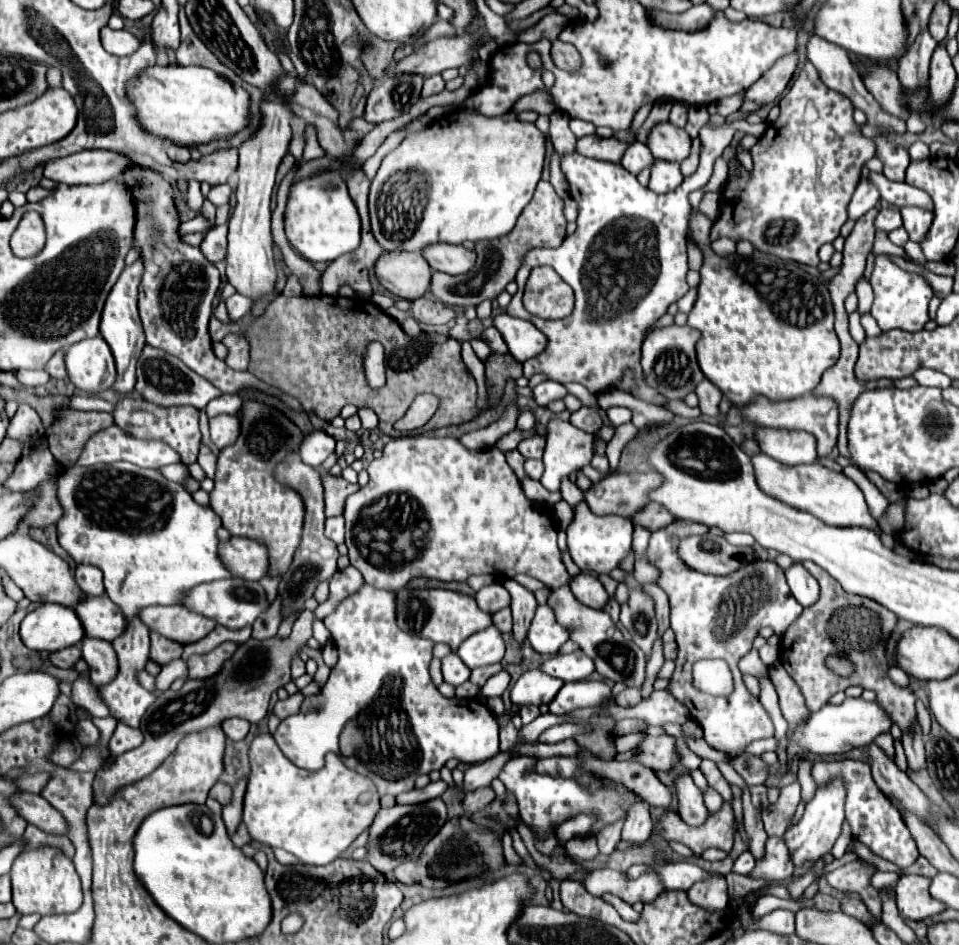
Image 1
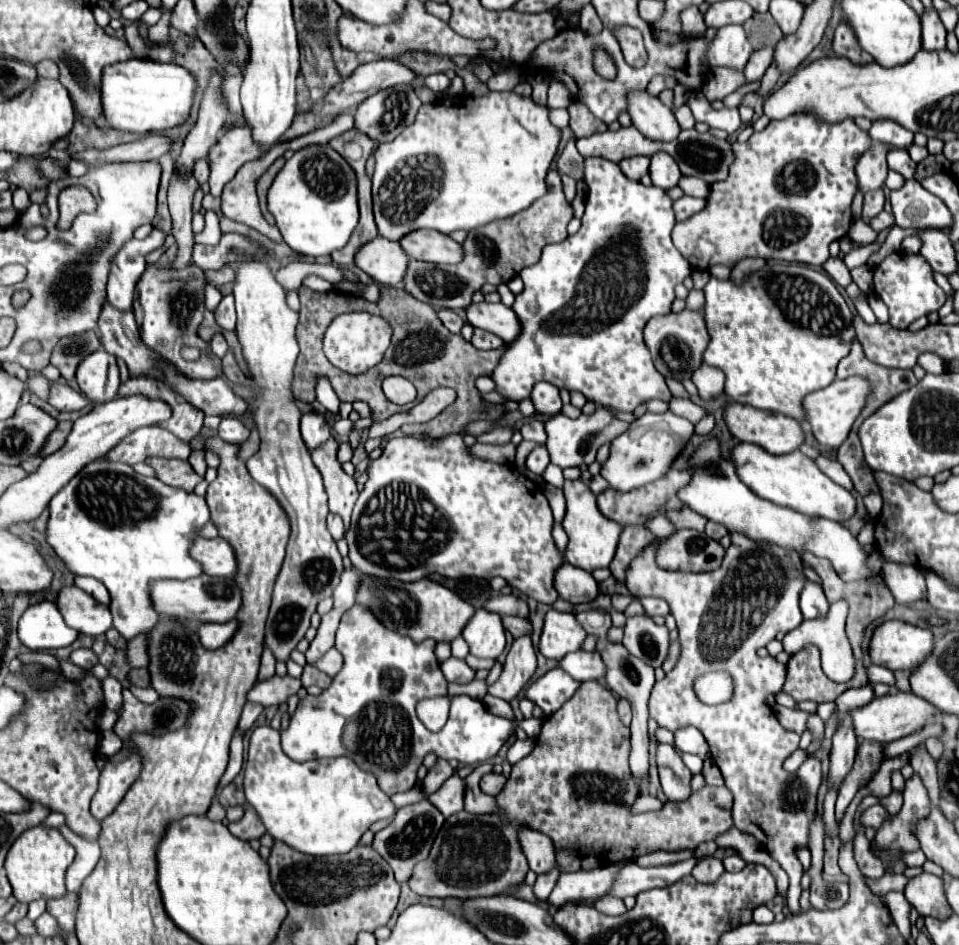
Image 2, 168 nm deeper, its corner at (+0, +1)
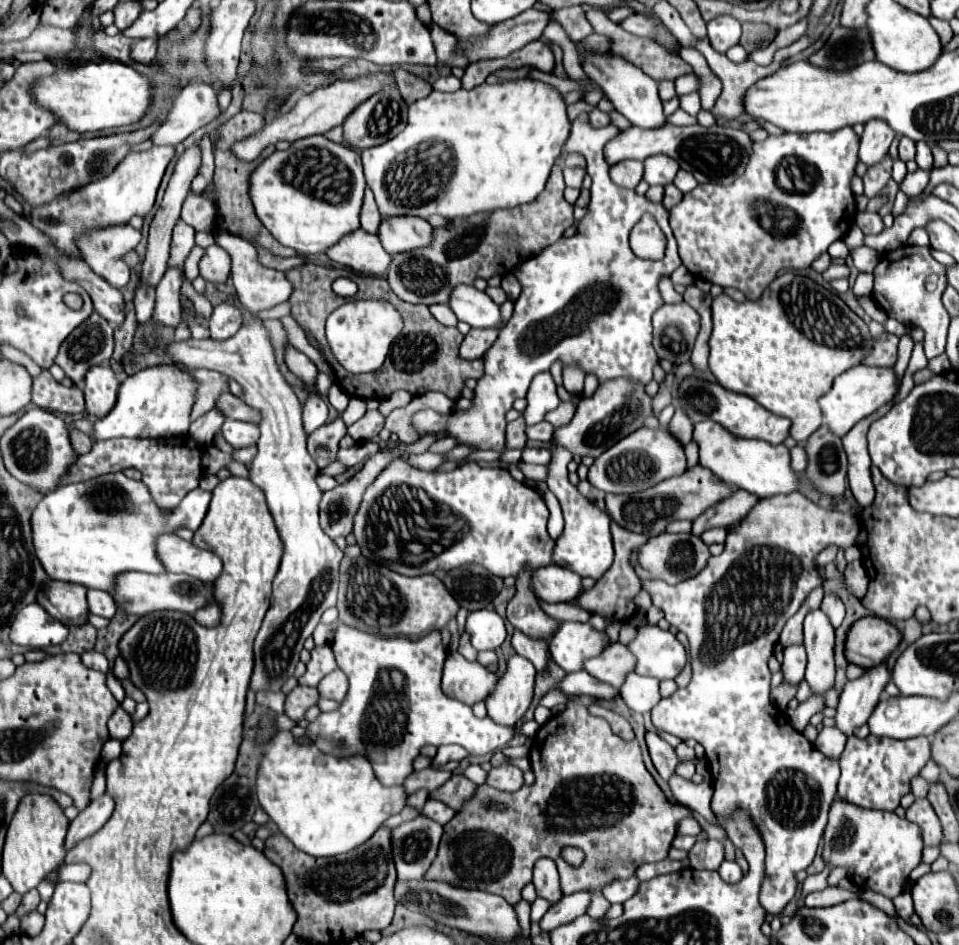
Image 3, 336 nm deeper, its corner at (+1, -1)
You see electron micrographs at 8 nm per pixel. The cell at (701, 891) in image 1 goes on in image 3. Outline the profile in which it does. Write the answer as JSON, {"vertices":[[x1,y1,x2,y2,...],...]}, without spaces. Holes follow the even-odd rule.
{"vertices":[[698,841,688,851,688,859,694,869,718,869,724,861,724,847,720,841]]}

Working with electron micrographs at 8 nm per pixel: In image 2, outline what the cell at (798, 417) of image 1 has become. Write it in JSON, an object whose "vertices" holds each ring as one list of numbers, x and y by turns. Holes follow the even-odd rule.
{"vertices":[[849,377,849,379,835,379,829,387,819,389,809,393,803,399,803,411,805,411,805,421,811,427,811,433,815,435,817,443,823,449,837,449,845,439,847,433,857,419,861,407,865,405,865,397,869,395,869,383,863,377]]}

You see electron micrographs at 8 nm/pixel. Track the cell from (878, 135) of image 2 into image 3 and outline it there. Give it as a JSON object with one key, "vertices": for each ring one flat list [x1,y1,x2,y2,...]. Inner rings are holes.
{"vertices":[[902,137,902,141,900,141,900,159,902,161,910,161,910,159,914,159,914,155,916,155,916,147,914,147,914,141,912,139,908,139,908,137]]}

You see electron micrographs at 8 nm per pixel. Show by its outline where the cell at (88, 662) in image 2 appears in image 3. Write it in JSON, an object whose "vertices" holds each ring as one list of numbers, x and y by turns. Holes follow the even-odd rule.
{"vertices":[[88,651,82,655,82,663,90,669,96,669,96,671,102,671,102,673,108,673,110,665,108,665,108,659,102,655,102,653,96,653,96,651]]}

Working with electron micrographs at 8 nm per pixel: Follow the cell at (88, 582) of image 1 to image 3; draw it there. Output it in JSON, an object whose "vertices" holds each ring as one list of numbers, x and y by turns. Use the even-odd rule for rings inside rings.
{"vertices":[[90,589,90,591,88,591,88,609,90,609,90,613,94,613,94,615,112,619,118,607,116,607,116,603,112,601,112,597,110,597,108,593,98,591,98,589]]}

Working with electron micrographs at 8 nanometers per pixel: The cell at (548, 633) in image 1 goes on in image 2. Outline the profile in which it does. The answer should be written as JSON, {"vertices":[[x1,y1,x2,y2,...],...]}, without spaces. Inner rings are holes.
{"vertices":[[549,609,543,623,543,633,539,639,539,651,547,659,563,659,571,651,579,651,587,633,577,623,575,615]]}

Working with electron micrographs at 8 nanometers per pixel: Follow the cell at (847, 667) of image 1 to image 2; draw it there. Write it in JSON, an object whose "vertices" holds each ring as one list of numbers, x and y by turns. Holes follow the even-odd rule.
{"vertices":[[845,601,833,603,825,617,813,619,813,621,803,621,797,629,793,629,791,633,787,633,783,637,785,653,793,655,793,653,797,653,801,647,805,647,809,643,817,645,821,652,822,669,827,677,837,683,847,683,855,675,855,659,853,659,849,639,845,635,845,617,847,617,847,603]]}

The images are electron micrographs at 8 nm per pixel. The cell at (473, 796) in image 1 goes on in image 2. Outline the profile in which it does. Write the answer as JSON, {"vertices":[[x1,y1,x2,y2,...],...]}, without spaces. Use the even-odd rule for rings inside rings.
{"vertices":[[489,773,489,775,485,775,483,779,481,779,481,791,485,791,487,795,497,795,501,789,503,789,503,785,505,785,505,777,503,775,499,775,499,773]]}

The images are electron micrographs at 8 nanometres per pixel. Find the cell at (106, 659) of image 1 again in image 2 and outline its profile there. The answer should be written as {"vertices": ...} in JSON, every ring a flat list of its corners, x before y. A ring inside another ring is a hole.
{"vertices":[[107,675,103,681,101,681,101,689,103,689,103,697,105,697,105,705,107,709,113,709,117,711,119,705,123,703,121,701,121,683,113,677,113,675]]}

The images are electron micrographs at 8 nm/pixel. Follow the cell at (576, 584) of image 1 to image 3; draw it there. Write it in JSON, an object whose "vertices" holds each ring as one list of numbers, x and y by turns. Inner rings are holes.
{"vertices":[[546,565,532,573,532,589,540,601,570,603,582,589,580,577,560,565]]}

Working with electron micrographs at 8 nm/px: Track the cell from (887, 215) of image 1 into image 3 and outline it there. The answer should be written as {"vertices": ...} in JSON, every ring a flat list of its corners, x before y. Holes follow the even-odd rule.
{"vertices":[[858,213,856,215,856,225,864,231,864,235,878,235,884,229,882,217,878,213]]}

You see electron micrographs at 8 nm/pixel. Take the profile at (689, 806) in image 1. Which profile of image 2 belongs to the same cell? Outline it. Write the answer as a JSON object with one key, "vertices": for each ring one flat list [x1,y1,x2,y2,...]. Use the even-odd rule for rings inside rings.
{"vertices":[[659,743,657,749,657,765,661,787,669,801,685,801,691,795,691,771,685,767,681,757,675,753,671,745]]}

